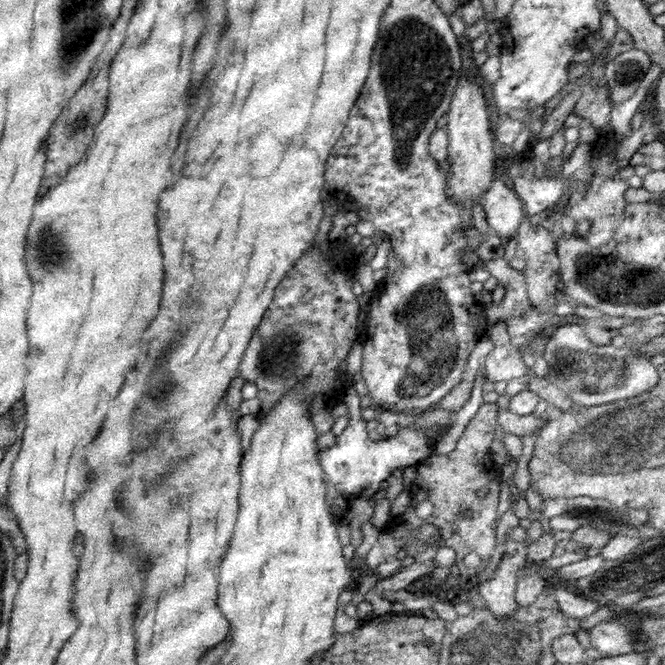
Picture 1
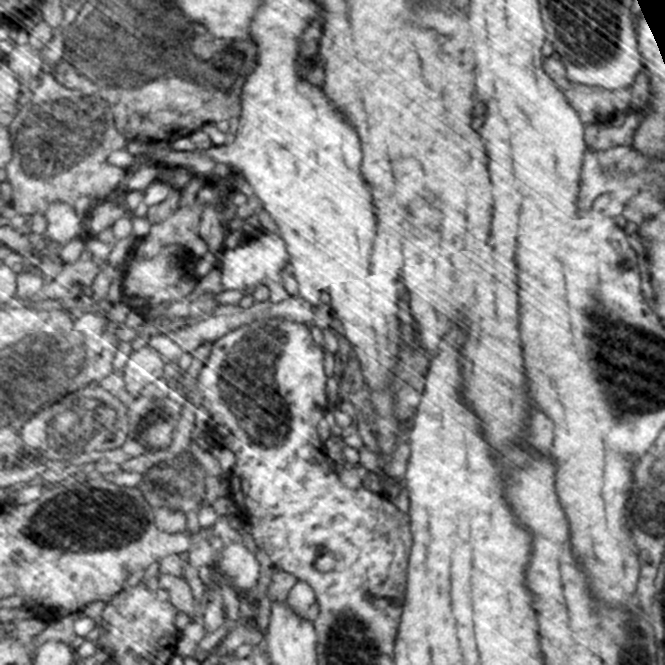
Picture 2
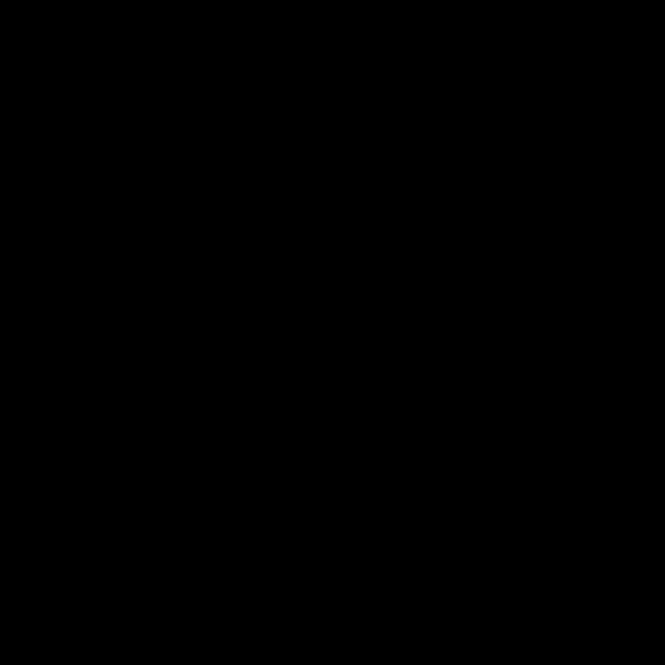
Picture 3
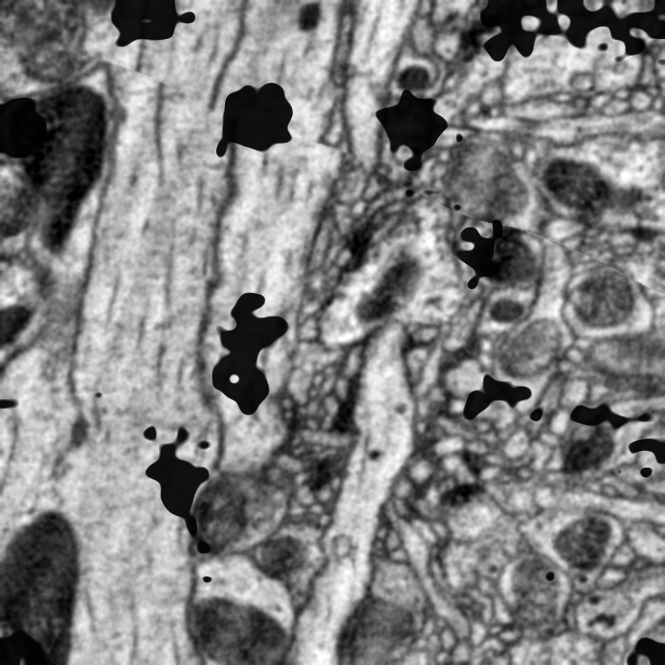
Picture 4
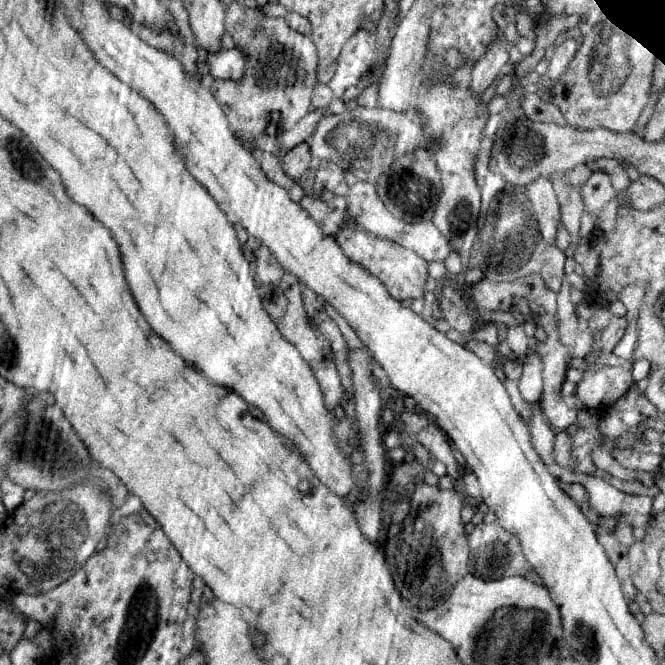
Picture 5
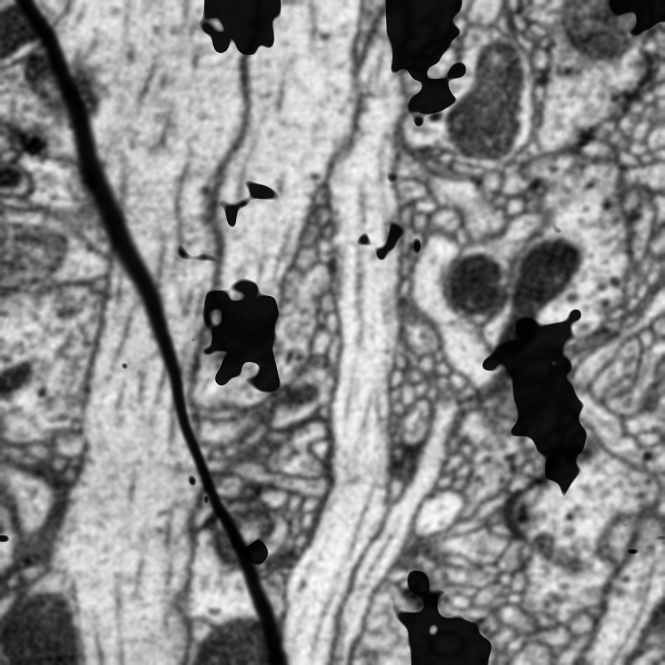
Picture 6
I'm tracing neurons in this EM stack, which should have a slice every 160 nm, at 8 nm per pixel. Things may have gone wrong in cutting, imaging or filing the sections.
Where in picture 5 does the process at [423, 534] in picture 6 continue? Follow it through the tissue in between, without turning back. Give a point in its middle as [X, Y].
[531, 384]

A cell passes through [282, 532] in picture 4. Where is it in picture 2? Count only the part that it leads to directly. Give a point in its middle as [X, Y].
[193, 80]

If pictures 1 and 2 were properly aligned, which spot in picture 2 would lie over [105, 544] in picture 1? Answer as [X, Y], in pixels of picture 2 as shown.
[469, 110]

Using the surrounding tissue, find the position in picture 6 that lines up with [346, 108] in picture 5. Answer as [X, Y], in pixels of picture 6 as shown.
[501, 194]

